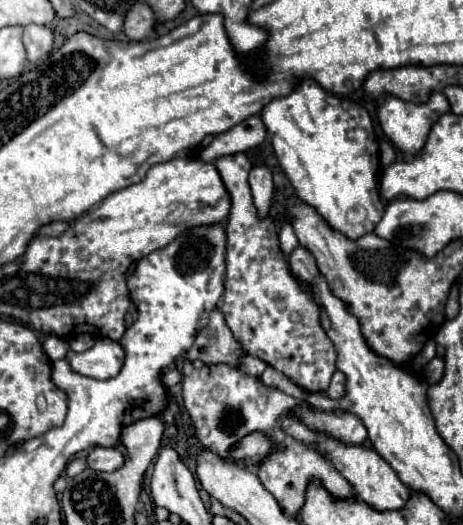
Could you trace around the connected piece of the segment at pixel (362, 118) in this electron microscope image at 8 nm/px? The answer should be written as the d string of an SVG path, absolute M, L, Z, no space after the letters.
M301 80L297 90L293 90L289 96L269 102L261 116L267 126L267 134L271 136L277 160L295 188L295 196L301 196L305 204L313 204L313 208L317 208L317 212L321 212L321 216L325 216L325 220L337 228L337 232L349 236L349 240L357 240L357 236L373 232L385 212L385 202L377 192L381 162L379 142L369 130L373 128L369 112L361 104L323 90L313 80Z

